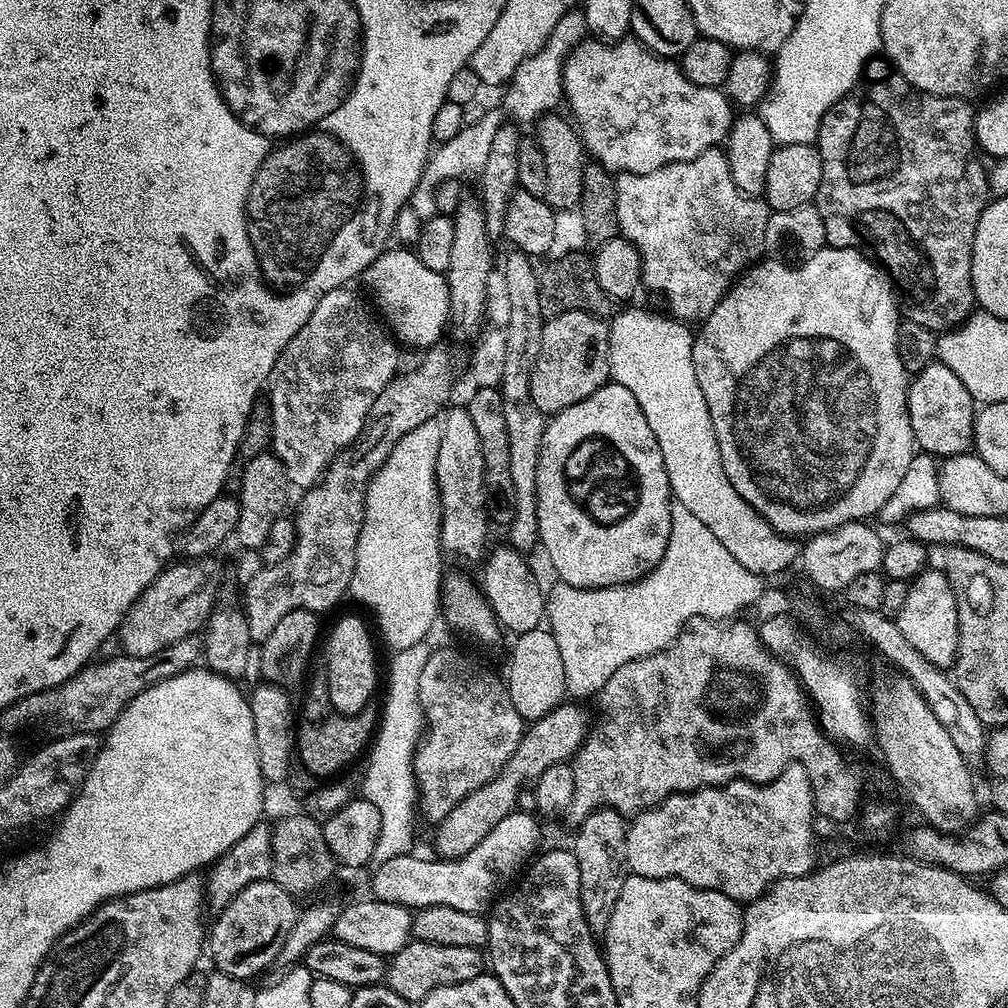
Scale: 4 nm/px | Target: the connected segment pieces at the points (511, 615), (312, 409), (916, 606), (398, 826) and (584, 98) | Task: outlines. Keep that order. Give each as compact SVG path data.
M503 546L487 553L483 561L484 573L478 579L478 587L495 612L501 629L515 630L539 629L546 620L546 592L536 581L532 568L528 565L529 557L518 548Z
M345 286L330 290L330 294L322 294L318 306L314 306L314 314L310 314L310 318L306 318L306 326L302 326L302 330L298 330L298 334L294 334L294 338L290 338L286 350L282 350L282 354L274 362L272 372L268 375L266 396L268 392L268 404L272 407L272 445L270 445L270 448L274 455L284 463L289 485L296 487L297 484L300 490L307 490L312 485L317 484L322 479L324 471L332 463L333 458L356 440L364 425L368 423L370 406L374 406L374 398L378 398L378 394L382 394L382 390L386 390L386 386L398 375L402 368L399 352L401 349L391 331L382 323L381 317L371 307L368 309L351 292L352 290L351 287Z
M925 570L909 583L906 602L902 610L895 616L898 630L903 637L922 654L922 658L934 667L948 670L956 663L958 650L958 606L954 602L954 590L950 590L950 582L943 571Z
M427 643L410 646L406 650L396 652L393 655L392 665L388 668L388 697L384 700L384 712L382 708L382 719L379 721L374 743L366 756L368 773L364 776L364 784L362 780L363 799L374 802L374 806L378 806L378 814L382 818L378 846L372 855L373 861L377 865L395 856L405 855L411 849L408 847L411 846L412 835L416 832L418 793L416 791L416 775L412 772L412 759L416 753L416 745L422 739L422 729L424 728L424 712L420 708L420 699L418 698L418 678L422 678L422 666L426 666L426 658L430 658L432 651L433 649Z
M586 38L568 56L568 61L564 64L564 100L566 108L572 111L571 119L580 133L580 139L584 142L587 155L595 163L601 164L613 174L629 172L630 174L650 174L650 170L658 170L667 164L674 162L686 162L698 158L706 150L723 145L728 139L728 132L732 129L734 119L734 105L721 89L707 88L706 86L694 86L690 78L684 76L684 69L675 59L659 56L657 52L652 52L644 47L635 38L625 38L615 42L601 42L596 38Z

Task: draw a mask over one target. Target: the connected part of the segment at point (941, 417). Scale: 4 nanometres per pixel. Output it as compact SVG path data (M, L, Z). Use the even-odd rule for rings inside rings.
M933 362L920 372L911 377L908 386L908 413L910 414L910 426L915 447L921 453L933 458L947 458L950 456L965 455L973 447L972 427L976 421L978 408L974 403L970 390L962 386L962 381L954 370L950 370L944 364Z

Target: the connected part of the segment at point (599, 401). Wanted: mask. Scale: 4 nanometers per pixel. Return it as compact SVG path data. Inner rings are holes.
M615 382L606 383L598 390L594 390L590 398L582 398L582 402L555 413L545 423L536 475L536 517L540 535L538 544L541 549L544 547L553 570L560 575L557 577L563 583L579 588L613 588L619 584L633 584L635 580L641 580L643 576L650 574L666 554L672 529L670 506L673 499L672 488L668 485L666 466L662 462L662 450L658 450L658 438L654 438L654 430L650 430L650 422L646 422L646 414L642 414L642 406L638 406L638 398L634 398L634 394L626 390L626 386Z

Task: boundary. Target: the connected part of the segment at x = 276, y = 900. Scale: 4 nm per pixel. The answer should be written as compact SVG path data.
M272 879L259 880L250 886L246 886L234 897L233 900L224 907L215 917L216 921L211 921L210 931L206 936L206 948L212 951L212 960L215 971L230 978L248 982L251 976L256 976L259 972L264 972L268 967L275 965L279 958L279 951L285 945L286 938L289 937L291 928L295 924L298 915L297 901L282 886L278 886Z

